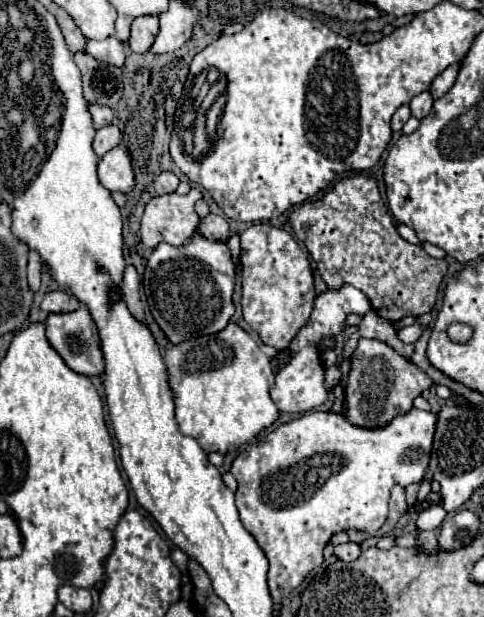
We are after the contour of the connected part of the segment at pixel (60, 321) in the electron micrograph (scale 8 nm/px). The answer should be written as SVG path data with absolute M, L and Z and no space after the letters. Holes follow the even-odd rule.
M80 304L80 308L72 310L72 312L48 314L44 324L46 324L46 338L48 338L50 346L62 356L62 360L66 362L66 366L70 370L84 374L84 376L100 376L104 372L104 358L102 358L100 344L96 338L96 328L94 328L92 316L84 304ZM92 336L94 336L94 340L90 340Z

